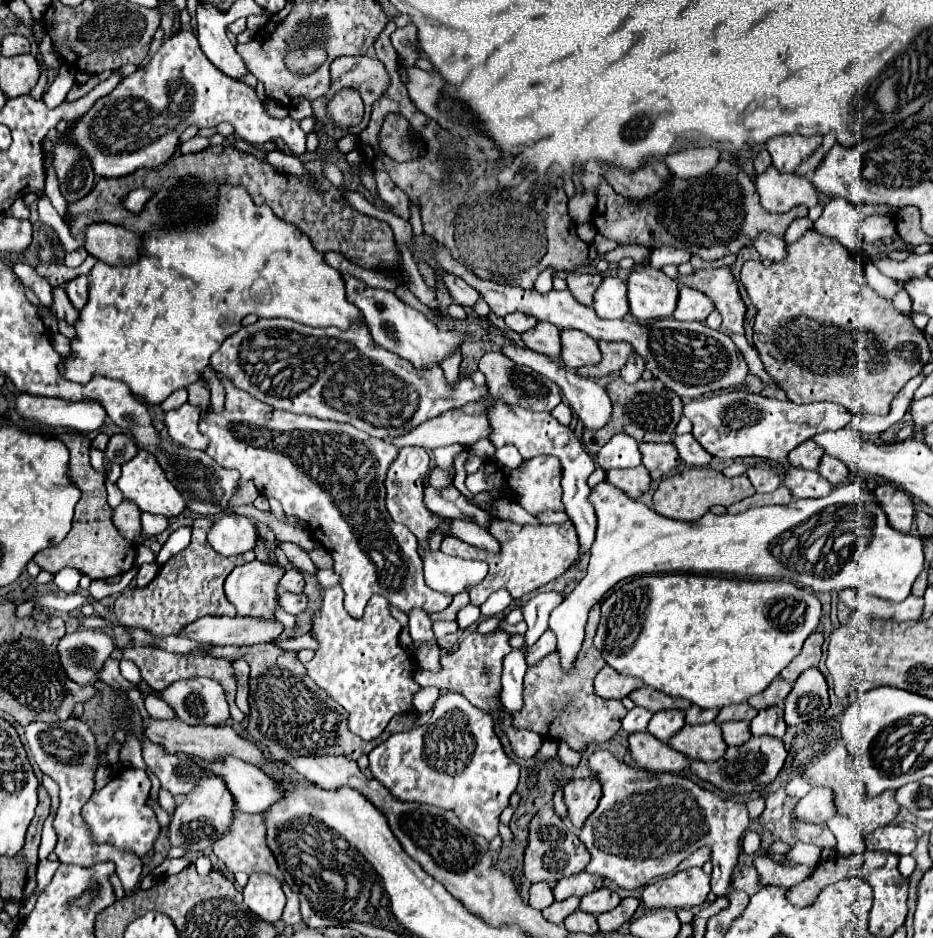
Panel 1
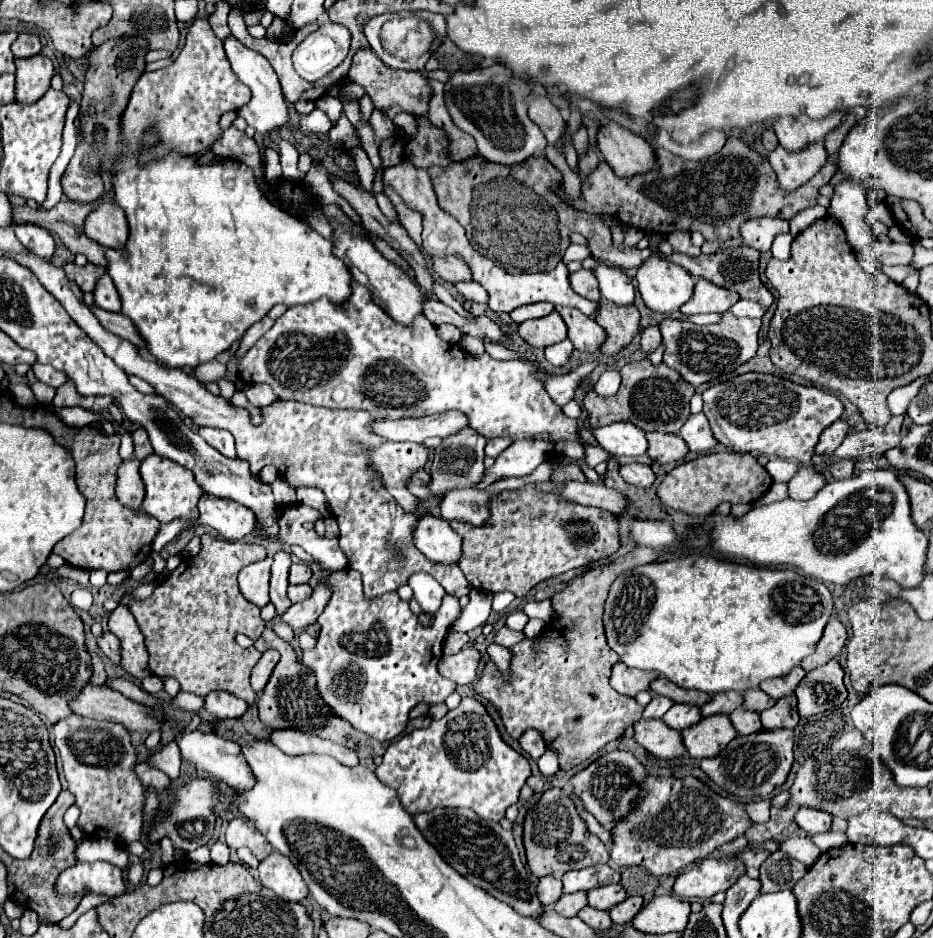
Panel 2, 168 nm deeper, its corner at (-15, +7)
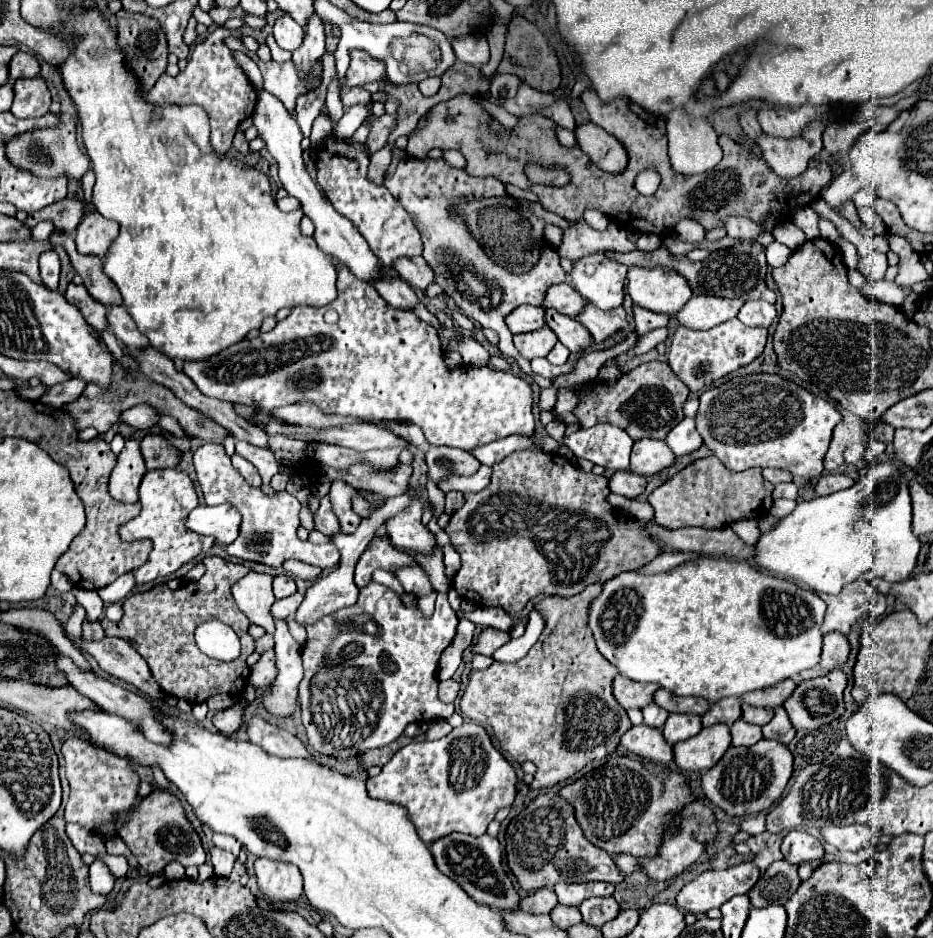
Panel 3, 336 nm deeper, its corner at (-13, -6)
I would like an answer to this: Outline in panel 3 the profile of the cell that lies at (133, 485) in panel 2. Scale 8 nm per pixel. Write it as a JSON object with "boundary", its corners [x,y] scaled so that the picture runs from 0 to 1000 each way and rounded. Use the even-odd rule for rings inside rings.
{"boundary":[[[137,469],[118,507],[118,516],[116,516],[118,529],[133,537],[146,537],[148,518],[150,518],[154,503],[156,503],[156,497],[148,480],[148,469]]]}

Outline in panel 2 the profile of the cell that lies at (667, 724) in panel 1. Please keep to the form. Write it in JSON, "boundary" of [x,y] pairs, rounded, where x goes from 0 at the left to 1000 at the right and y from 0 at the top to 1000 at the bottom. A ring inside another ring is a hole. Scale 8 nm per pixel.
{"boundary":[[[722,749],[722,752],[716,756],[716,760],[712,760],[712,764],[710,764],[710,769],[712,769],[716,775],[725,777],[725,779],[731,779],[731,777],[735,777],[735,775],[742,775],[742,773],[746,773],[750,767],[752,767],[750,756],[748,756],[746,752],[737,752],[737,749]]]}

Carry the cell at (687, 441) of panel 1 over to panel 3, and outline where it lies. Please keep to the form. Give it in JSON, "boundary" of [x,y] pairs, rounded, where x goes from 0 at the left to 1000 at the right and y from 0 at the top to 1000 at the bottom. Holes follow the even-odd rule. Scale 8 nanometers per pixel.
{"boundary":[[[733,446],[727,454],[722,454],[722,458],[718,458],[718,463],[714,465],[714,471],[725,486],[742,484],[755,473],[742,446]]]}

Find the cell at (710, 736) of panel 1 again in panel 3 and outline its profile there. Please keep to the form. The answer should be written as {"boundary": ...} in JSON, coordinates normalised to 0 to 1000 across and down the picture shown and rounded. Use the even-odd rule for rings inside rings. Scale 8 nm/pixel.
{"boundary":[[[765,772],[755,776],[748,785],[722,793],[722,812],[735,823],[761,821],[780,800],[782,778],[780,772]]]}

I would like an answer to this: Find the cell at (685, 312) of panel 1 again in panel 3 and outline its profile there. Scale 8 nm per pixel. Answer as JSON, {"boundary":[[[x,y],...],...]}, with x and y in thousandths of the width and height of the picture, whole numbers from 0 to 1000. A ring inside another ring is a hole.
{"boundary":[[[742,316],[725,339],[740,352],[761,352],[763,348],[785,341],[795,324],[795,320],[778,320],[770,316]]]}

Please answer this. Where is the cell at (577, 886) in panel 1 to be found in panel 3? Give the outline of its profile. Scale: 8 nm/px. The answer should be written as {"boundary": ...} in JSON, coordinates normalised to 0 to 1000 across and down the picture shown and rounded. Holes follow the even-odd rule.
{"boundary":[[[628,940],[628,942],[598,942],[594,945],[598,962],[605,966],[622,966],[624,959],[635,955],[656,955],[658,945],[652,940]]]}

